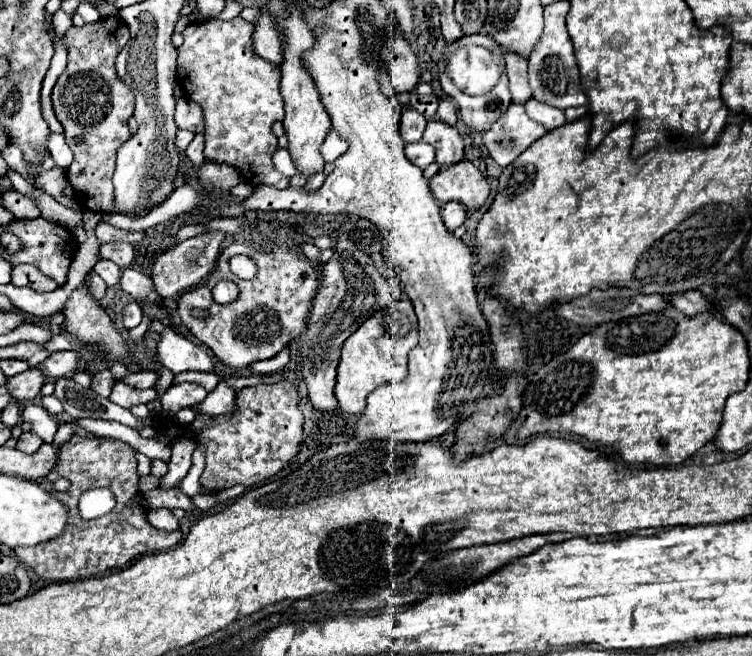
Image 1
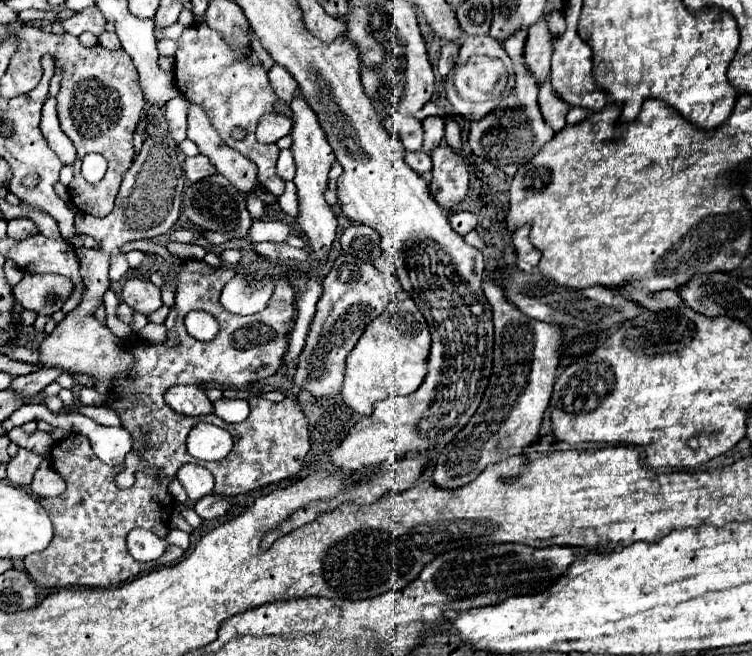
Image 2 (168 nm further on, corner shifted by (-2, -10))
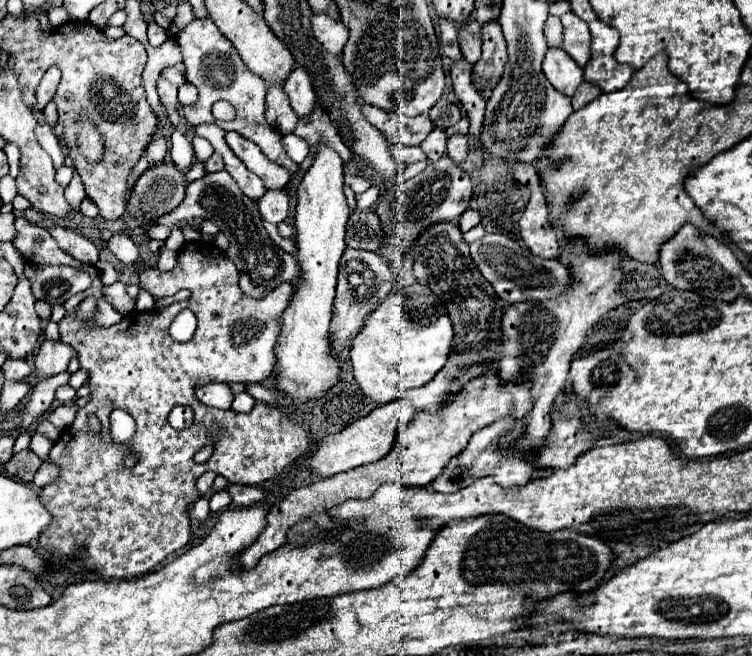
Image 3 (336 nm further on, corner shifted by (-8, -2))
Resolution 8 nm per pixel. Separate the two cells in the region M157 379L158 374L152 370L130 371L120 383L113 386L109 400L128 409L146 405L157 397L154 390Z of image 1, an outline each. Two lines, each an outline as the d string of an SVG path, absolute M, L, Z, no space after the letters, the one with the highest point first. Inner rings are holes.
M144 370L140 372L130 371L119 384L131 386L132 388L147 389L154 388L158 379L158 374L152 370Z
M117 383L113 386L109 400L123 408L131 409L137 405L146 405L156 397L154 388L138 389Z

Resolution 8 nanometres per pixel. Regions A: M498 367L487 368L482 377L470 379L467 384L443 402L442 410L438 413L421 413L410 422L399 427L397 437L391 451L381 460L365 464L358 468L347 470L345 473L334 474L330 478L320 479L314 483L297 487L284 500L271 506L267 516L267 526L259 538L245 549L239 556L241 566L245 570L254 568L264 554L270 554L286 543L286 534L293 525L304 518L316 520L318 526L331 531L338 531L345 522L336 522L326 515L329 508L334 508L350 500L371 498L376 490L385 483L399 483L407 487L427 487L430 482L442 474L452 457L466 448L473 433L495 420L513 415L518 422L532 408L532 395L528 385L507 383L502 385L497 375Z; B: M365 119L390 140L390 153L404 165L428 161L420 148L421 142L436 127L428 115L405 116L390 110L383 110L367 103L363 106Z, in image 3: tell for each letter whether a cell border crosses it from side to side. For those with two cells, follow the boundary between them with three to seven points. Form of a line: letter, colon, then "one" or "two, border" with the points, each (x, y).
A: one
B: two, border (392, 144), (403, 143), (419, 146)

